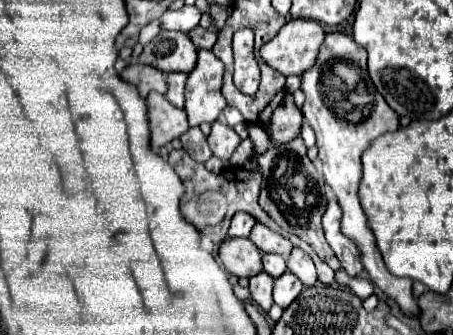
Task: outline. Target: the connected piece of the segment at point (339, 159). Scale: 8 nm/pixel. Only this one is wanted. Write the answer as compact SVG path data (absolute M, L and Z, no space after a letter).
M340 32L326 34L326 40L320 46L320 54L316 58L316 64L302 74L302 92L306 94L304 106L300 108L302 116L316 132L316 146L318 146L318 158L320 158L322 170L324 170L324 180L332 188L332 192L336 194L336 198L338 198L338 202L342 206L342 212L344 212L342 232L346 236L350 236L358 244L358 250L362 254L362 264L364 264L366 272L370 274L372 284L376 288L384 290L390 300L398 302L398 306L404 312L416 316L418 314L418 306L416 306L416 300L412 296L412 280L398 278L398 276L390 274L386 270L386 266L382 264L382 256L378 256L378 248L374 244L374 234L372 234L372 230L368 226L368 218L366 218L366 214L364 214L364 210L360 206L360 198L358 198L358 184L360 184L360 178L362 178L362 160L360 160L360 156L366 150L366 146L370 144L370 140L378 138L382 132L390 132L390 130L399 128L399 116L379 94L375 95L375 106L370 116L366 117L364 121L354 124L340 116L336 116L332 112L332 108L326 106L326 102L324 102L320 90L318 90L318 80L322 76L322 68L330 58L366 58L366 50L360 48L346 34L340 34Z

